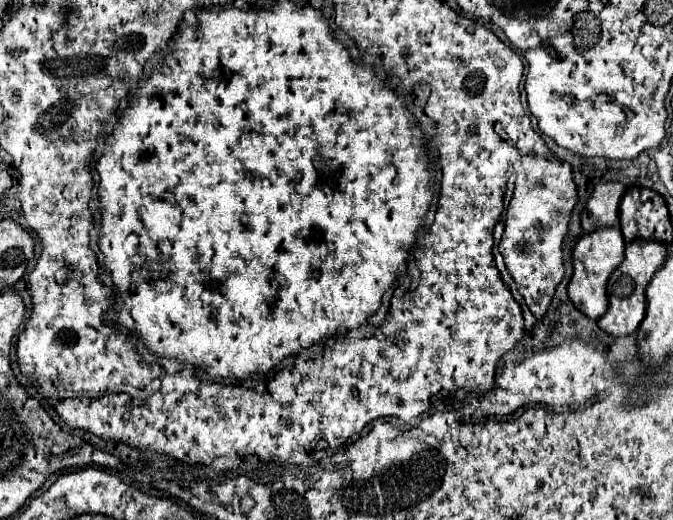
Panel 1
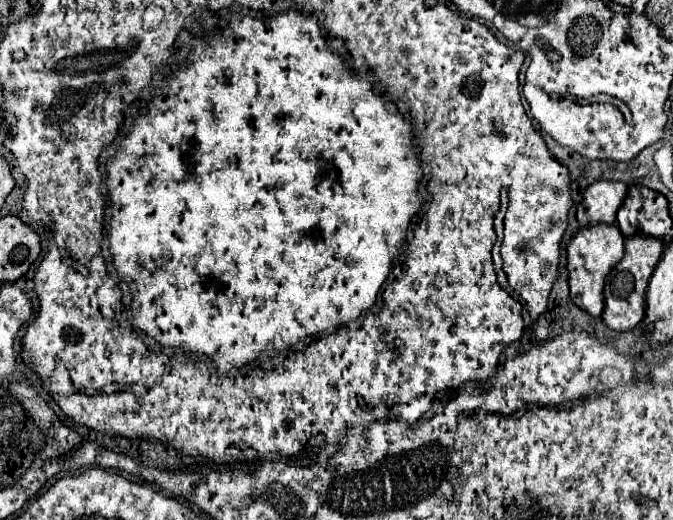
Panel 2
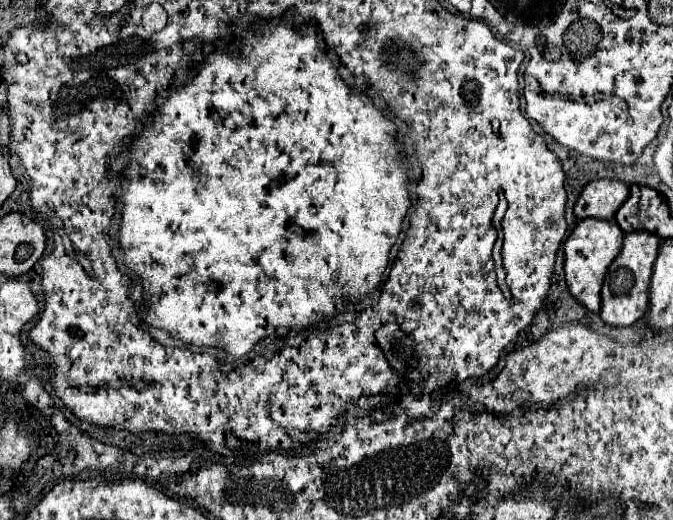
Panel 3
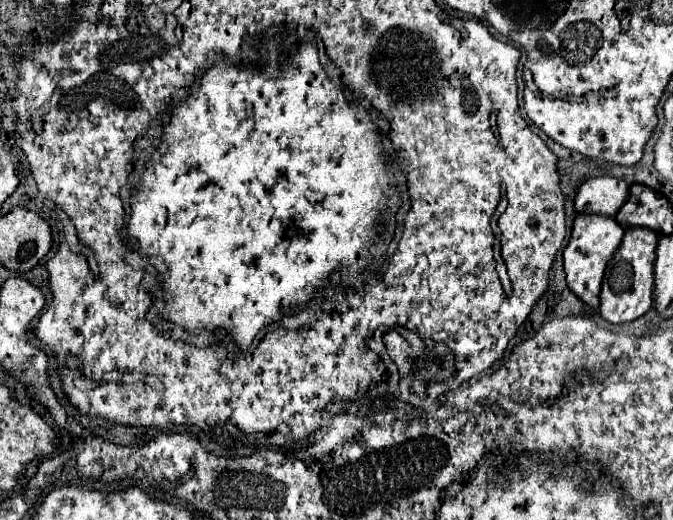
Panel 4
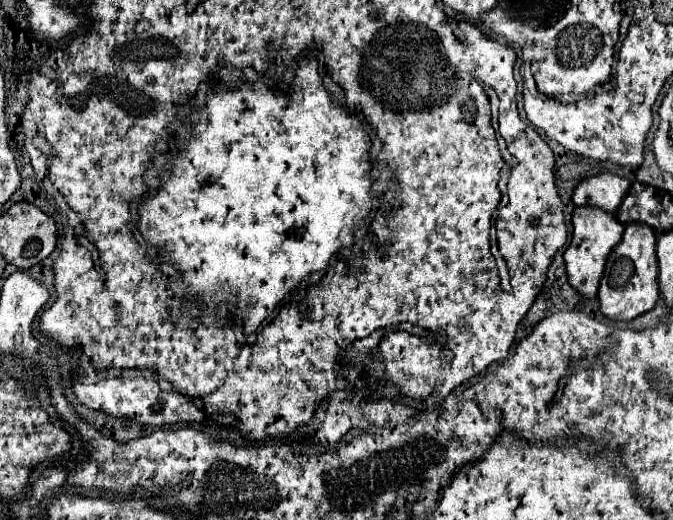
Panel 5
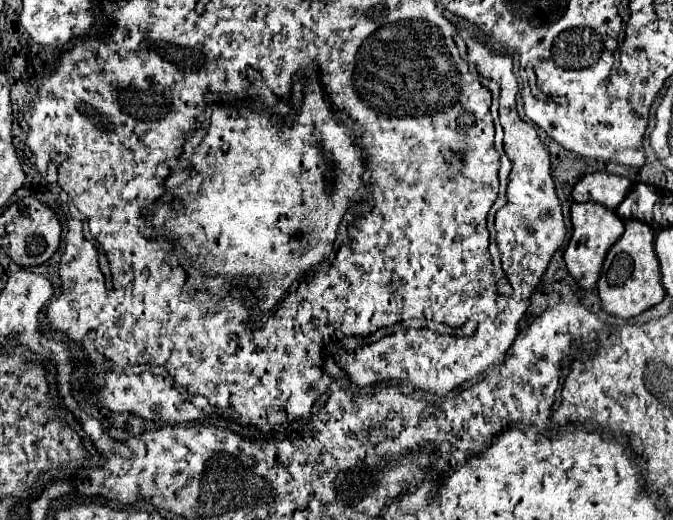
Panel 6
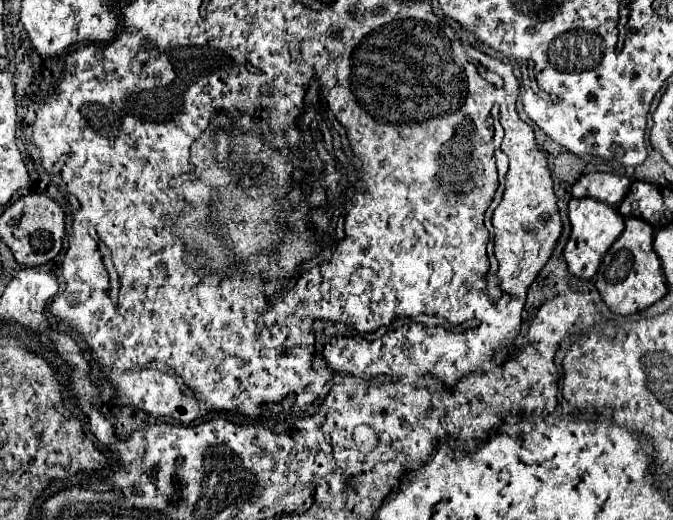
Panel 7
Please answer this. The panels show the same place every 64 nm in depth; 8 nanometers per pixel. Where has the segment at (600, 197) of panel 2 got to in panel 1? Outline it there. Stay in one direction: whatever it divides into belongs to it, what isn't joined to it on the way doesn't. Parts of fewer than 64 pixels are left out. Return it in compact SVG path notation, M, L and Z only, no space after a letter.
M620 182L596 184L586 208L580 214L584 232L594 232L604 226L618 226L618 208L624 192L626 186Z

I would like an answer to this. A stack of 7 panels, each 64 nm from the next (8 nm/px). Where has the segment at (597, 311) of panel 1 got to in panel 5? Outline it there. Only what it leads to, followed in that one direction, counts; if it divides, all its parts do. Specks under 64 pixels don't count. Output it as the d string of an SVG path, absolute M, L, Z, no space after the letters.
M588 206L574 208L572 226L574 226L572 242L564 252L568 280L580 294L584 294L588 298L596 298L598 282L602 278L606 258L612 252L612 248L620 242L620 238L624 234L624 226L616 220L614 214L608 214L608 212L600 210L600 208L588 208Z

